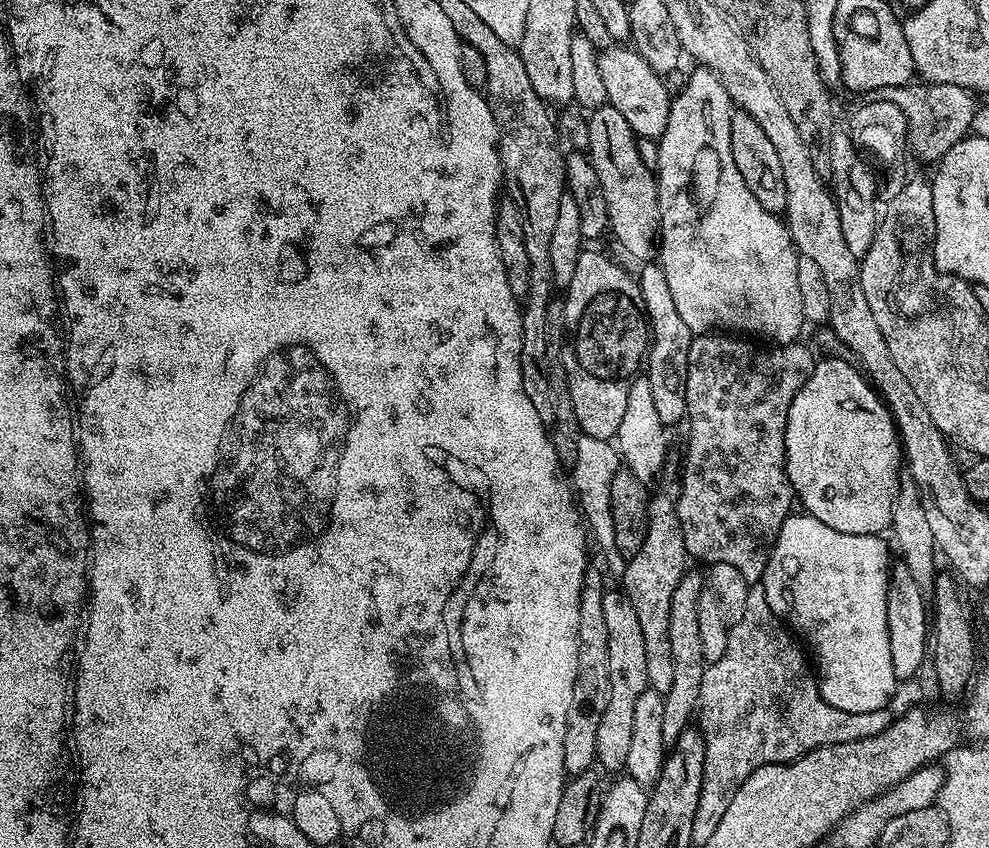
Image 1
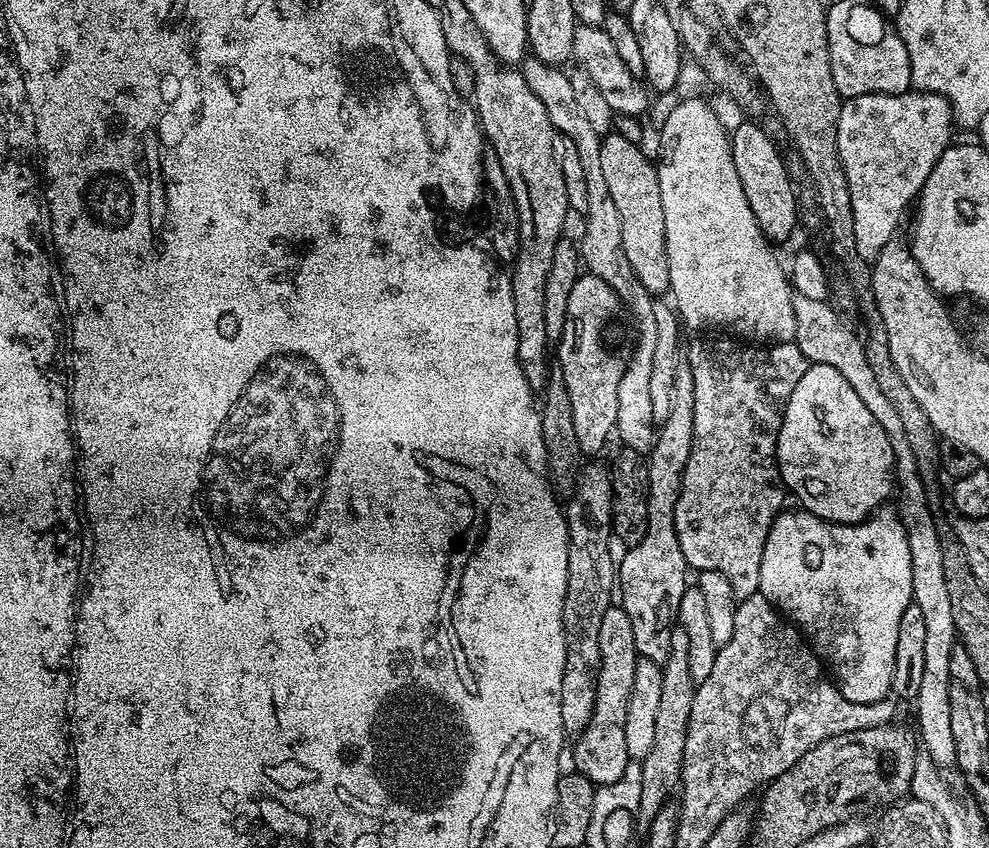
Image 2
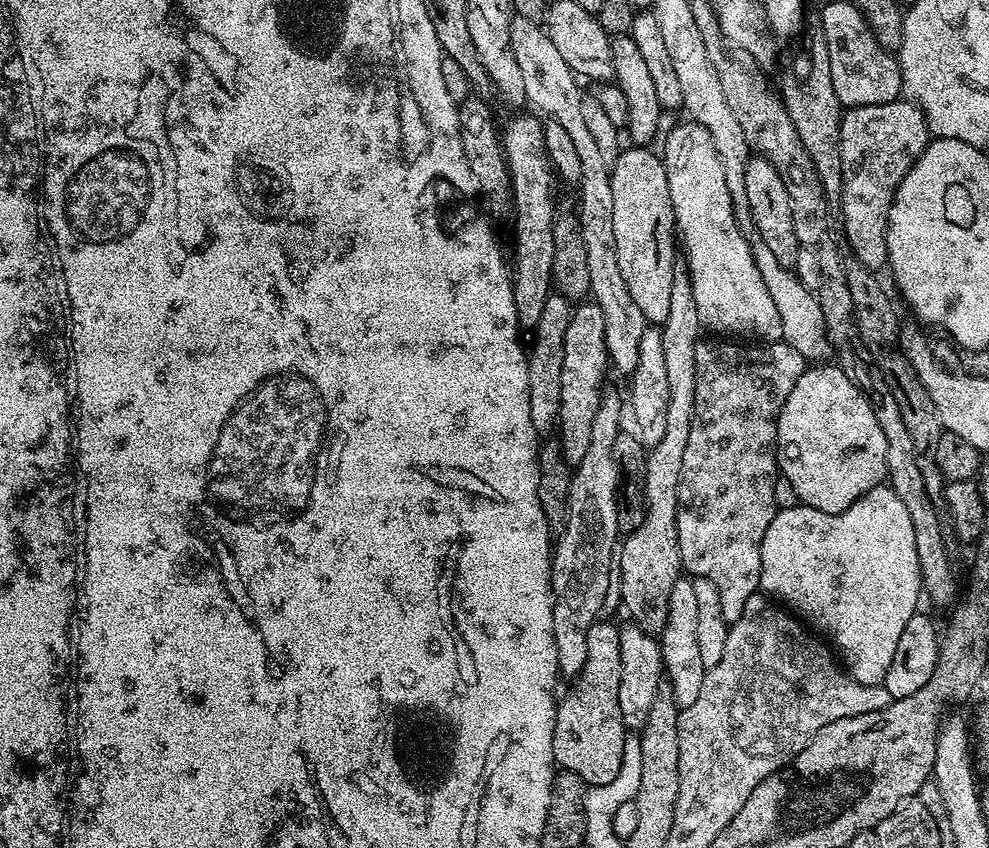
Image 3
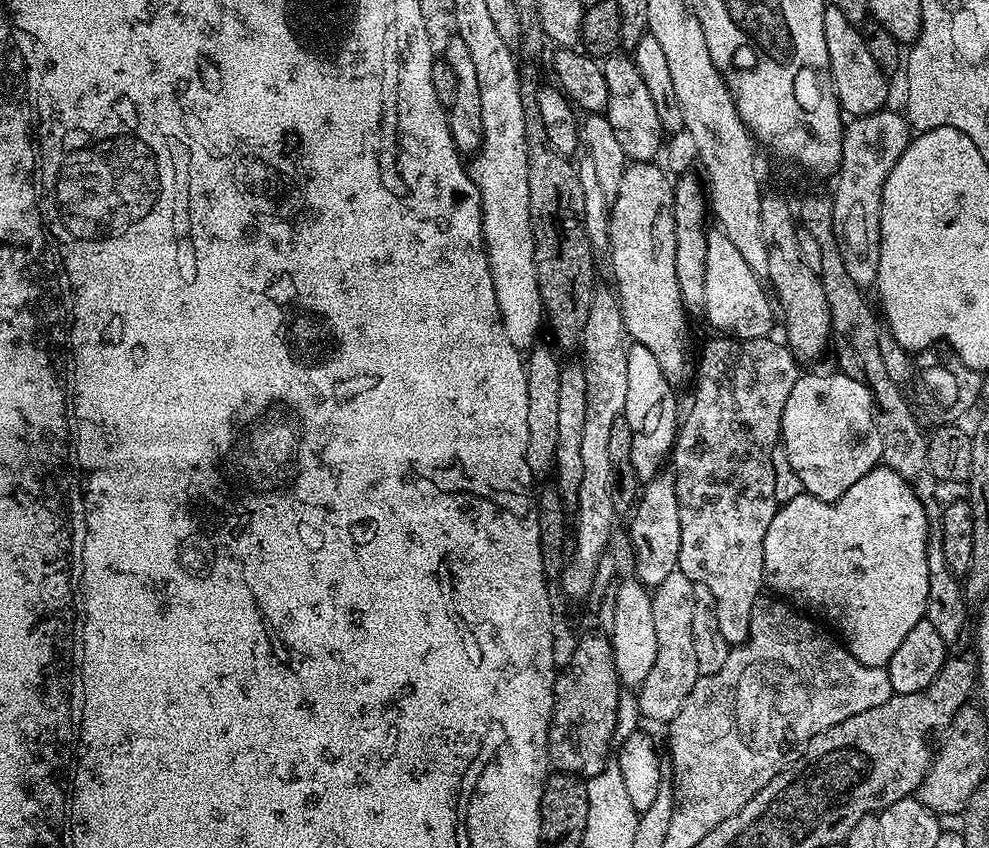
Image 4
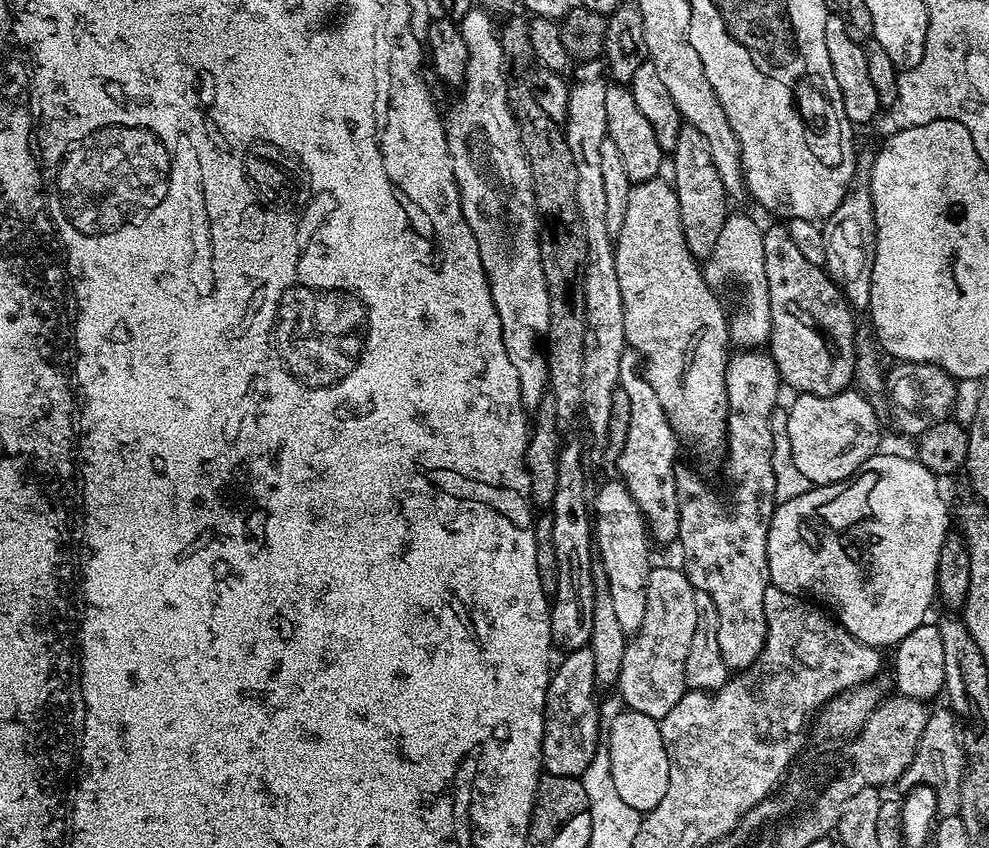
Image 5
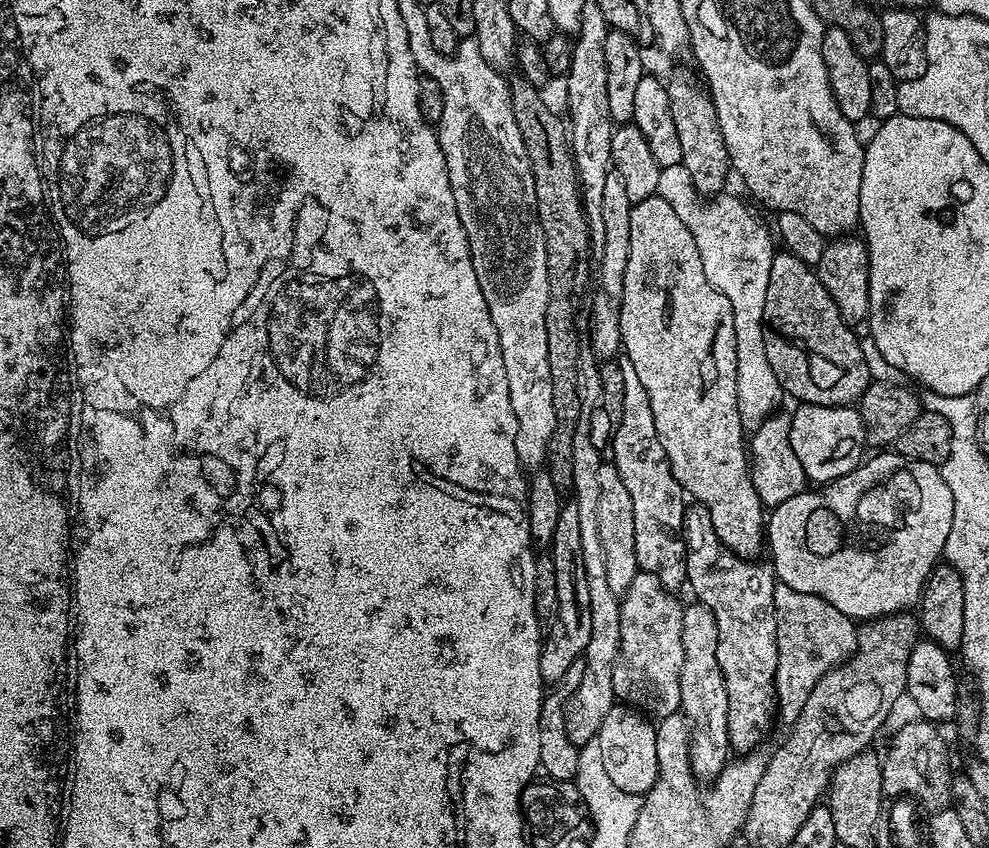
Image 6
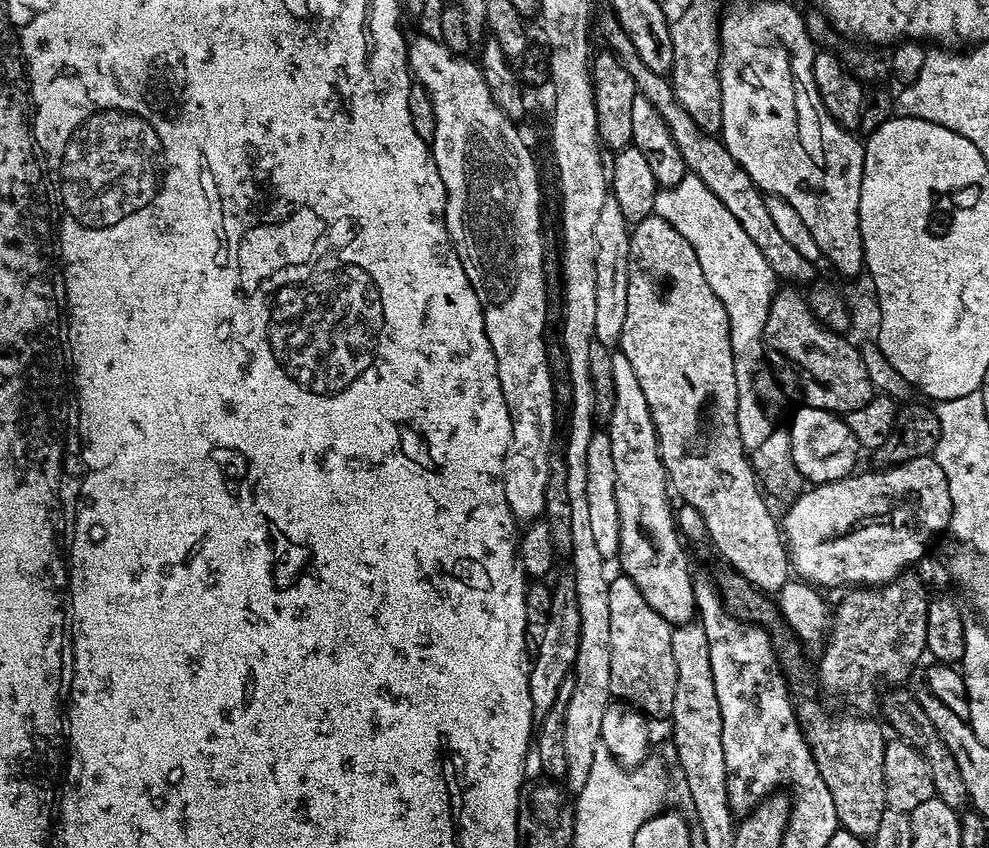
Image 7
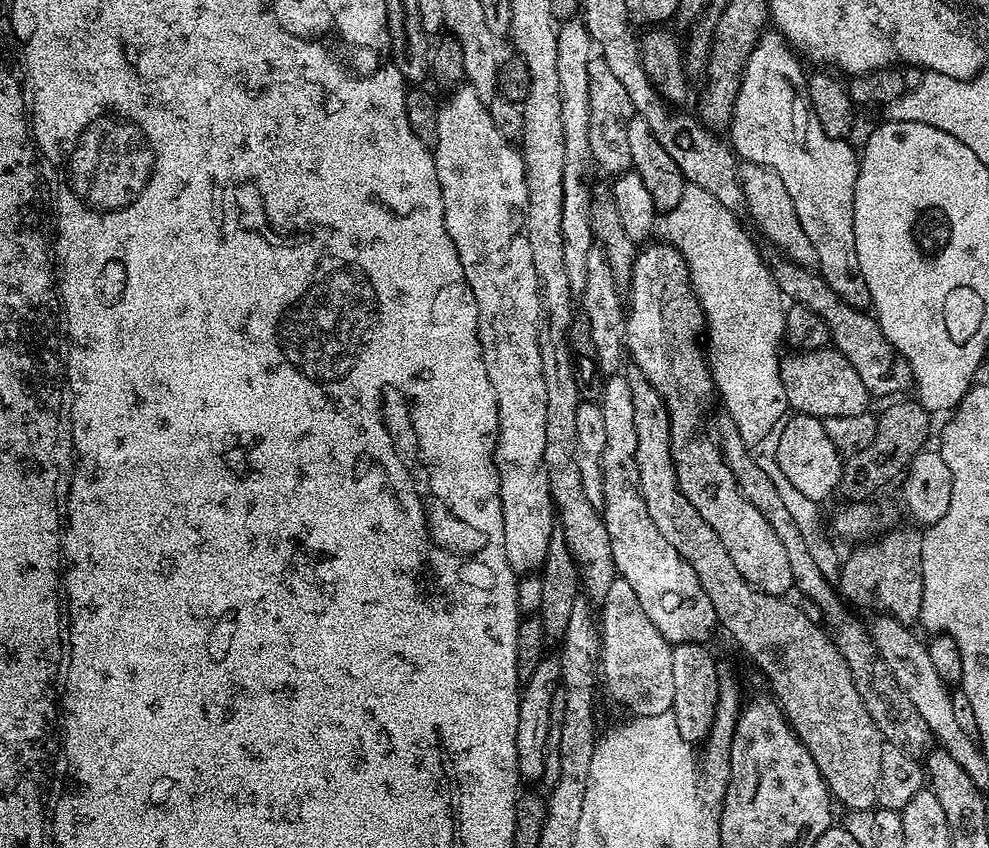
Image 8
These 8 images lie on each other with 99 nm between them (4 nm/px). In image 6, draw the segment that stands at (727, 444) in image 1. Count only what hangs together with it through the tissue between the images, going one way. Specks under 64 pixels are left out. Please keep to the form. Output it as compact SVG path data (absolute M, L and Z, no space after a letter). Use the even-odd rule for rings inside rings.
M695 502L689 503L684 510L684 557L686 558L686 581L687 587L692 587L692 592L697 601L705 604L710 610L710 614L714 614L714 622L718 622L718 666L722 666L722 678L726 682L726 698L728 699L728 742L733 749L737 748L737 753L747 754L757 747L756 739L764 732L764 727L768 724L768 719L774 716L774 701L776 699L776 666L778 664L778 642L776 641L776 611L774 610L774 590L778 583L776 573L772 571L771 563L761 561L756 558L745 558L735 556L729 548L725 546L718 538L718 534L714 534L712 523L710 522L710 514L700 504Z

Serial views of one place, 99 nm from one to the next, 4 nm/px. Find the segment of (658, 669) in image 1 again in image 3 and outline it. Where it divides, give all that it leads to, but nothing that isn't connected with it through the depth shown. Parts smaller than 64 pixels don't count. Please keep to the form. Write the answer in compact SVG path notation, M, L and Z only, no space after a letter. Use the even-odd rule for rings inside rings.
M680 258L674 262L674 274L670 282L670 310L666 310L660 337L666 362L666 383L670 390L670 403L666 406L666 430L662 439L653 448L647 449L642 526L627 533L618 548L618 576L620 572L620 596L624 599L624 608L646 635L654 637L659 637L660 631L664 629L670 606L670 590L674 590L674 582L682 576L676 525L678 482L682 478L682 458L686 455L686 442L690 438L690 422L694 422L694 350L702 338L692 279L688 265Z

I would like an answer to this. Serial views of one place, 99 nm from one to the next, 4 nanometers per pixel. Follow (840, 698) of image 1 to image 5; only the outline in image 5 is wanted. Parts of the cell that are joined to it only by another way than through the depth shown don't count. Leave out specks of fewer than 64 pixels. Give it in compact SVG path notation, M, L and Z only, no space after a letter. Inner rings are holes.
M873 453L873 456L845 481L812 486L796 498L777 503L772 512L772 521L768 531L768 579L771 587L786 590L786 594L811 598L819 602L858 642L871 648L887 650L888 647L891 649L900 644L902 638L910 634L910 630L918 630L918 626L929 619L928 611L932 608L932 600L937 599L938 553L942 550L942 542L946 542L946 538L950 535L950 528L948 528L948 504L944 501L943 494L940 493L939 479L928 467L922 466L919 459L906 458L900 454L882 453Z

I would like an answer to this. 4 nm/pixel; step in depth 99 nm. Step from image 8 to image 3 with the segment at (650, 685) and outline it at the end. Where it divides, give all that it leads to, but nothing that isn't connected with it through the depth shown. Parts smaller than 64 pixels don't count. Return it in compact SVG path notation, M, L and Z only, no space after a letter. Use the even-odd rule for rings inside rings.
M681 578L674 582L664 629L660 631L658 639L664 659L664 675L672 689L676 706L679 709L691 706L698 699L698 690L702 690L702 678L706 671L702 666L702 657L698 655L698 609L691 579Z

